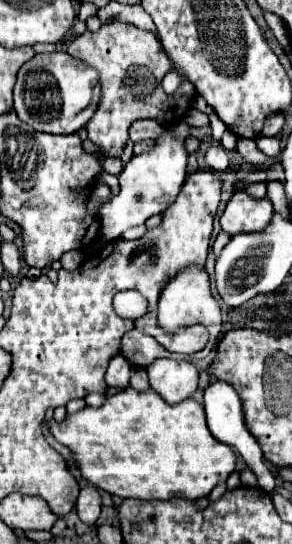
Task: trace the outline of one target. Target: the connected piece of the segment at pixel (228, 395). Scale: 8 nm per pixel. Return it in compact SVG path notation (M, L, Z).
M212 382L208 384L208 388L204 390L204 410L206 410L206 420L208 420L208 428L212 432L212 436L228 446L234 446L240 456L244 458L244 462L252 468L252 472L256 474L258 478L258 486L262 490L266 490L268 494L274 490L276 482L274 482L274 476L272 472L264 466L264 458L262 458L262 450L258 446L258 442L254 440L254 436L246 430L244 426L244 418L242 418L242 404L240 404L240 398L236 394L236 390L232 390L230 384L224 384L224 382Z

